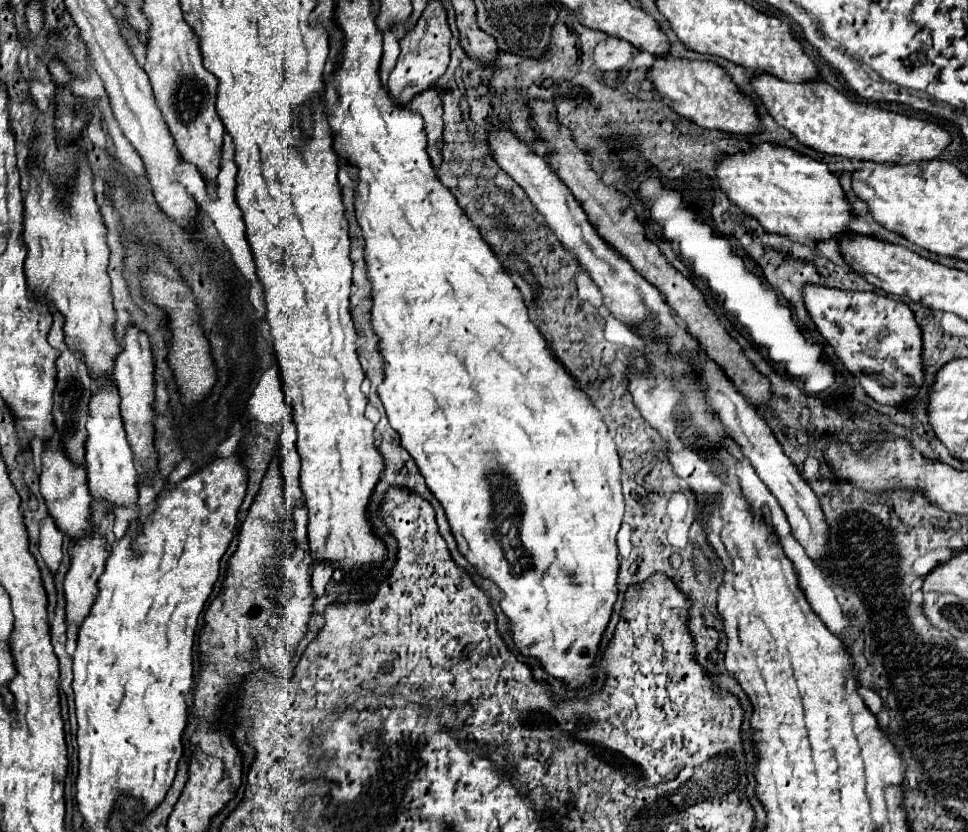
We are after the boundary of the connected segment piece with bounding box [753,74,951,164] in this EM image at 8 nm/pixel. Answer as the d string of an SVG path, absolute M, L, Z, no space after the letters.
M763 74L753 78L753 88L779 126L787 128L803 146L823 154L859 162L909 164L939 158L951 144L951 134L937 124L857 104L827 82L791 84Z

